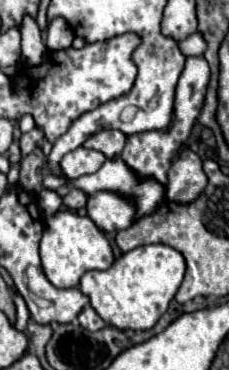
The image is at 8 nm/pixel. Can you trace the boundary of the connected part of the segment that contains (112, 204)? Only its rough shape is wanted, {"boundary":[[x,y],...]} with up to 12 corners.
{"boundary":[[96,193],[88,217],[104,233],[134,223],[134,203],[116,193]]}

